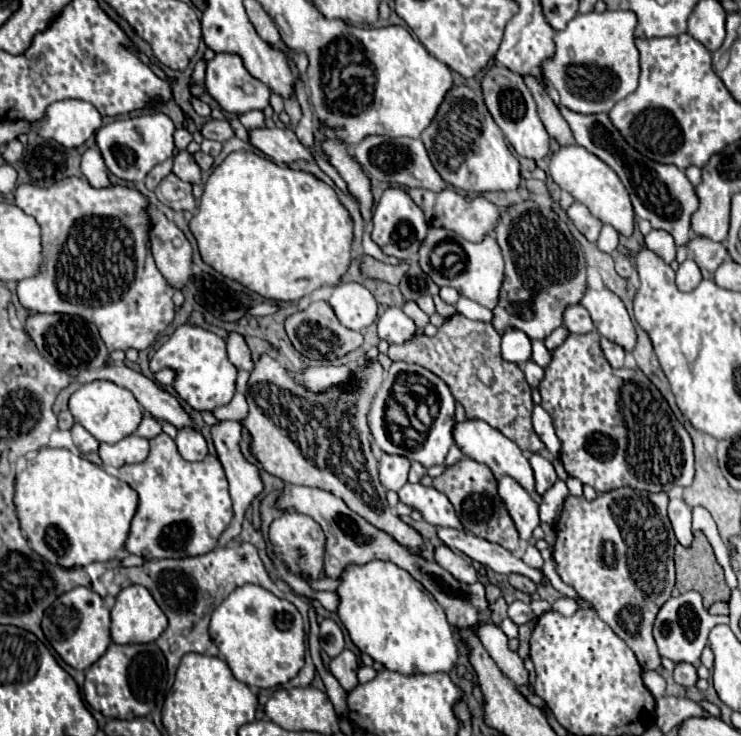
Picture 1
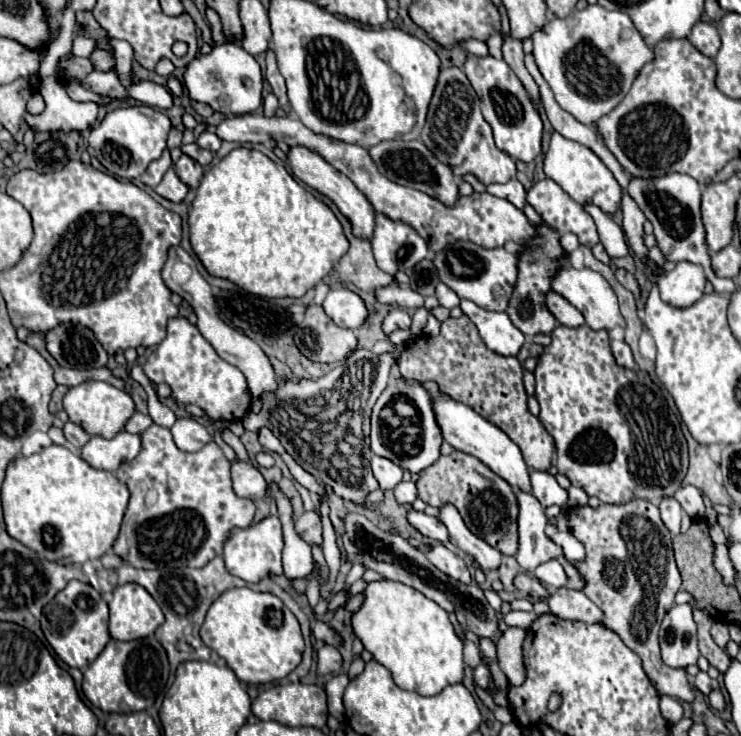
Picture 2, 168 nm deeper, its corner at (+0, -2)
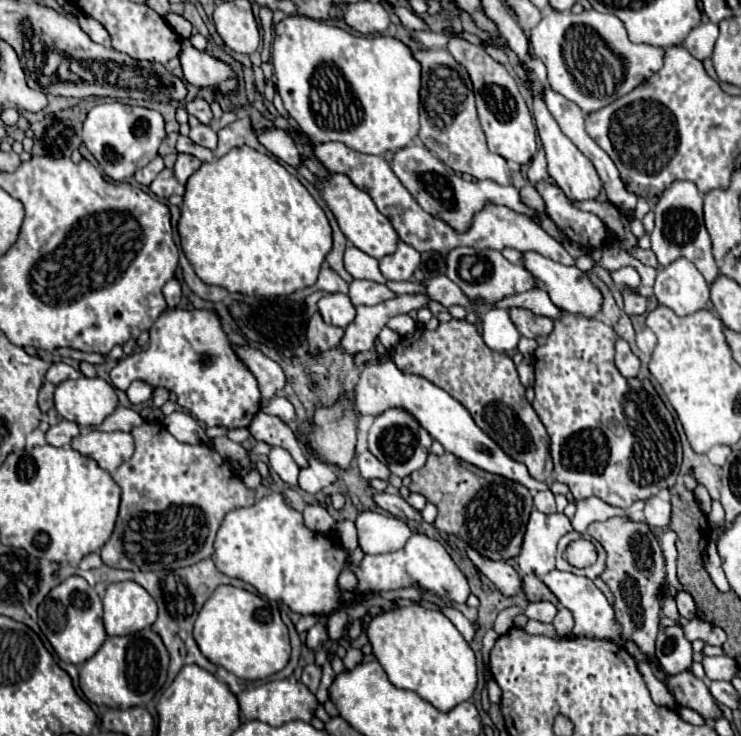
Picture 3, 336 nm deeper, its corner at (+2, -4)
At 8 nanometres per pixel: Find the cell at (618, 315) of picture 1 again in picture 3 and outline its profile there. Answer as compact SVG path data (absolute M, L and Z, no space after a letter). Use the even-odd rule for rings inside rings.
M521 252L521 262L523 266L533 274L537 288L545 290L551 298L551 302L565 310L565 312L573 312L573 314L583 314L583 316L595 316L601 312L601 292L589 282L587 274L581 272L575 266L563 266L559 262L553 262L537 252Z

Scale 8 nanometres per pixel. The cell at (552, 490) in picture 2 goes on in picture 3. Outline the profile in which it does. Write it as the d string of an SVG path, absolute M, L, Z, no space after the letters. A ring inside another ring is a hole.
M543 490L535 494L535 508L543 514L555 514L557 512L557 504L555 504L555 496L551 490Z

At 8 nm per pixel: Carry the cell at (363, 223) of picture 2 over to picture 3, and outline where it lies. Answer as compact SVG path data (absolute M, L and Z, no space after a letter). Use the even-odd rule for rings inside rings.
M331 174L329 180L321 178L321 184L319 184L319 190L321 190L321 196L323 200L327 202L327 206L333 210L337 222L339 222L339 228L341 232L359 248L363 250L365 254L381 260L383 256L389 256L393 254L393 250L397 250L399 246L399 236L397 232L393 230L391 222L387 216L383 216L375 202L369 198L369 194L361 188L357 188L347 176L343 174Z

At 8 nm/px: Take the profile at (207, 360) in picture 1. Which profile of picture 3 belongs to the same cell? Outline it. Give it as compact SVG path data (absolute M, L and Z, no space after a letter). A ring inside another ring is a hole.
M167 308L149 330L149 348L119 360L109 372L117 390L127 390L133 380L163 386L175 394L177 404L207 426L247 428L261 410L261 392L253 372L237 358L215 310Z

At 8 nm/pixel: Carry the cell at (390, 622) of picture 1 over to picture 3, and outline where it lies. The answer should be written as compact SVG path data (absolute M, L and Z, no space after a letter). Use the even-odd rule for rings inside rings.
M397 600L397 604L399 604L397 610L381 612L367 626L369 642L373 646L373 652L379 660L379 664L387 672L389 682L397 688L417 692L423 700L431 702L441 712L449 712L449 710L453 710L453 706L467 702L477 688L475 654L473 654L471 646L467 644L467 640L461 636L461 632L455 628L455 624L439 610L427 610L411 600Z

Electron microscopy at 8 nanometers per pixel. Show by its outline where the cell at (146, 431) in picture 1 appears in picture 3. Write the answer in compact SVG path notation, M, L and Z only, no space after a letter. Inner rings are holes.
M117 406L115 412L111 416L107 416L99 426L89 426L83 430L105 430L105 432L115 432L115 430L123 430L123 432L131 432L131 428L139 426L143 422L143 418L139 416L139 412L135 412L133 408L123 408Z

